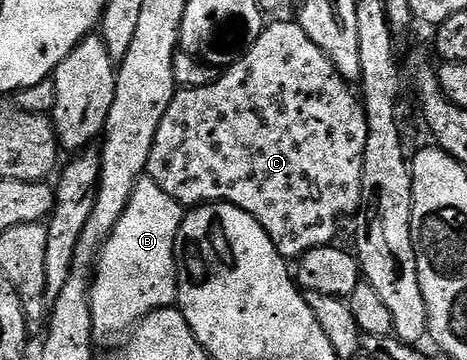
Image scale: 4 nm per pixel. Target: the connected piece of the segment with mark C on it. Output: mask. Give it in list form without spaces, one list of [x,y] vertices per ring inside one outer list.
[[[269,22],[264,30],[260,32],[258,41],[249,51],[239,56],[210,85],[202,89],[177,90],[175,97],[170,101],[170,109],[166,109],[166,117],[158,125],[158,133],[154,137],[154,145],[150,149],[150,161],[146,172],[147,178],[153,179],[162,189],[162,193],[170,193],[174,201],[178,201],[180,206],[191,209],[200,206],[202,203],[228,203],[232,207],[242,209],[266,229],[266,233],[274,241],[278,253],[289,261],[298,261],[310,249],[327,247],[333,242],[336,230],[340,227],[340,222],[347,215],[355,216],[360,209],[360,198],[362,197],[362,165],[364,164],[364,150],[366,149],[366,113],[361,96],[350,88],[349,80],[343,79],[338,73],[338,69],[306,37],[306,29],[300,27],[299,22],[292,23],[272,23]]]

